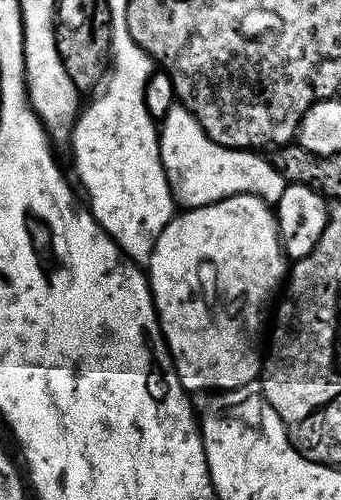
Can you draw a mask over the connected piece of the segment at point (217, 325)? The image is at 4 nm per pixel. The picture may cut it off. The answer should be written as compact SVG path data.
M233 195L227 199L216 201L212 205L191 207L183 210L181 213L175 214L164 225L164 229L156 237L154 248L151 251L148 264L148 278L162 336L166 339L170 356L174 358L174 368L178 370L182 387L187 393L221 393L223 391L231 391L237 387L253 383L261 376L262 360L264 358L262 352L264 347L264 332L268 327L268 315L266 319L265 311L269 309L270 302L272 302L272 307L287 275L288 260L285 253L282 252L282 242L278 240L278 221L274 217L271 204L265 203L259 195Z

